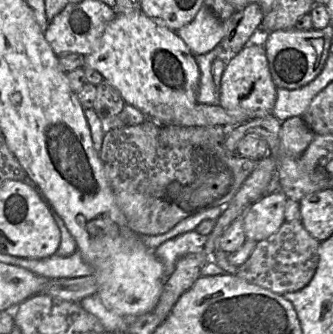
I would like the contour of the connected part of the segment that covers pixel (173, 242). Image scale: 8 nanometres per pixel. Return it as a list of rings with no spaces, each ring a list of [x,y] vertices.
[[[193,230],[165,241],[153,251],[162,262],[166,276],[169,277],[174,272],[176,263],[180,258],[198,252],[206,241],[207,236]]]

